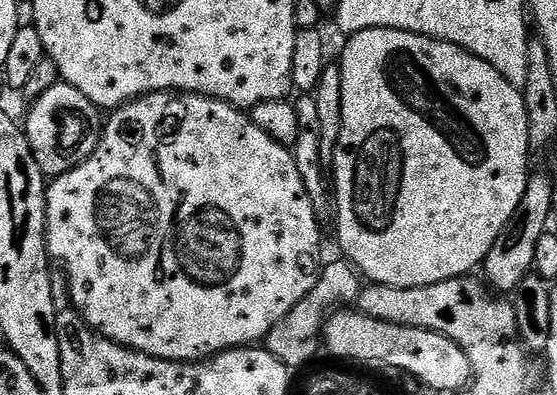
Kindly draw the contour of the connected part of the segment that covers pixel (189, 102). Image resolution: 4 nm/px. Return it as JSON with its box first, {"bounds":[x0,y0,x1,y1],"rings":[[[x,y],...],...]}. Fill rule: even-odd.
{"bounds":[46,91,322,361],"rings":[[[174,91],[149,93],[147,97],[139,97],[138,100],[113,110],[105,118],[102,138],[98,141],[98,146],[92,151],[90,158],[84,163],[80,163],[75,169],[70,169],[67,173],[61,173],[60,176],[53,178],[46,190],[46,249],[57,264],[59,261],[66,268],[64,276],[68,282],[69,304],[83,317],[86,324],[102,337],[115,341],[125,349],[135,349],[138,353],[165,361],[207,361],[208,358],[215,357],[217,353],[222,353],[226,349],[254,347],[265,339],[270,328],[276,323],[280,323],[280,319],[284,319],[284,315],[288,315],[288,311],[292,311],[292,307],[296,307],[296,303],[300,303],[300,299],[307,297],[312,291],[312,287],[316,287],[320,272],[318,260],[322,257],[322,233],[318,230],[318,221],[320,221],[319,214],[314,211],[312,199],[304,187],[304,179],[300,179],[300,171],[296,168],[293,152],[287,146],[276,143],[264,131],[260,131],[260,127],[256,127],[256,123],[252,123],[249,112],[237,109],[236,106],[215,97],[202,97],[199,93],[177,93]]]}

